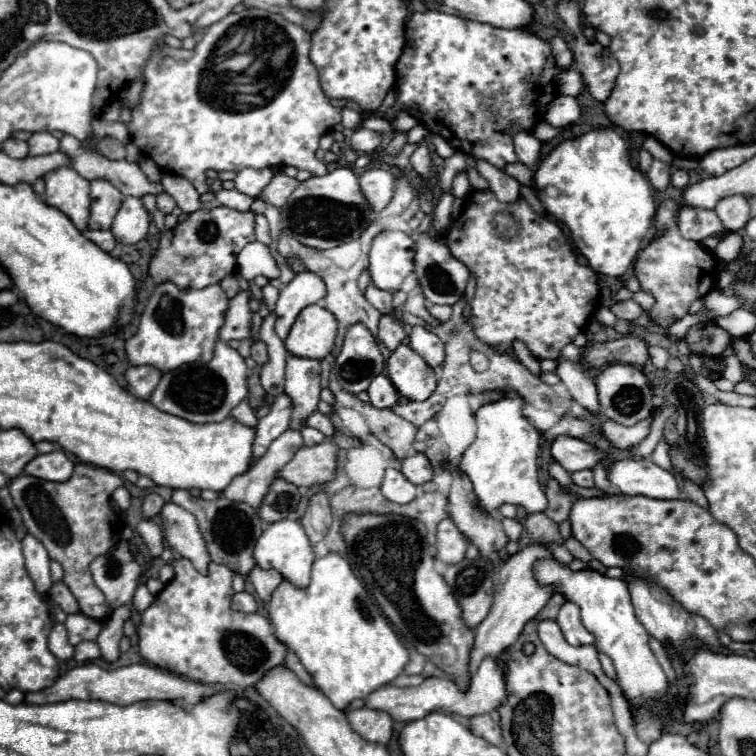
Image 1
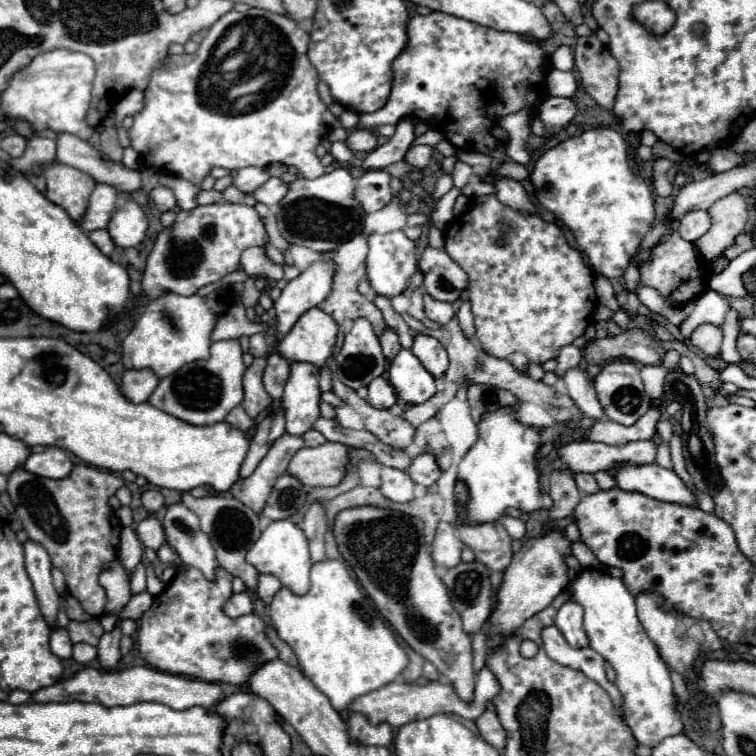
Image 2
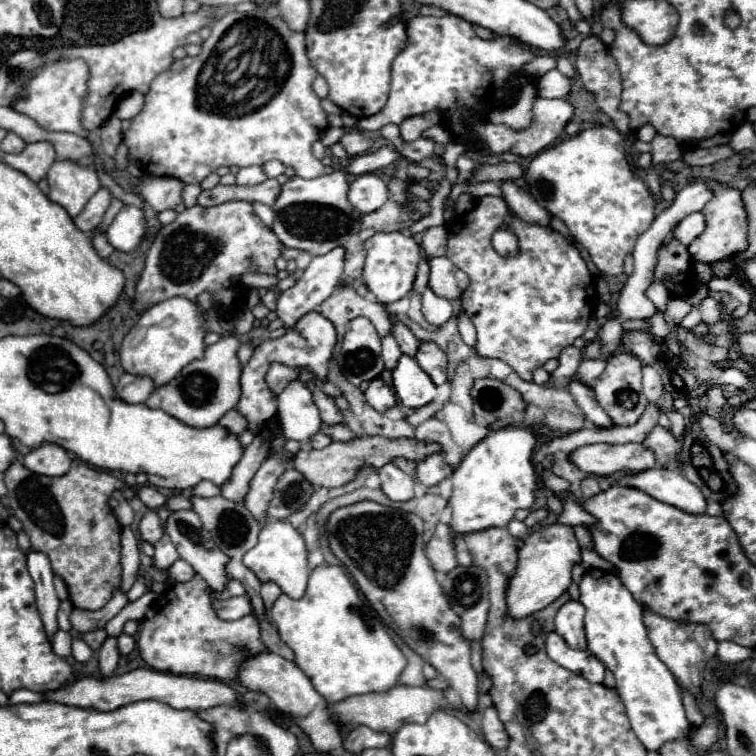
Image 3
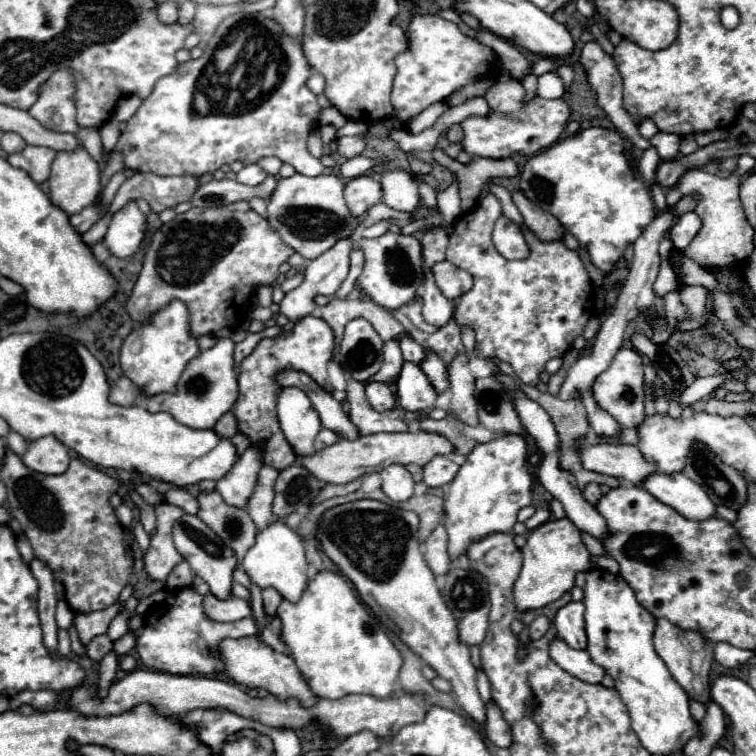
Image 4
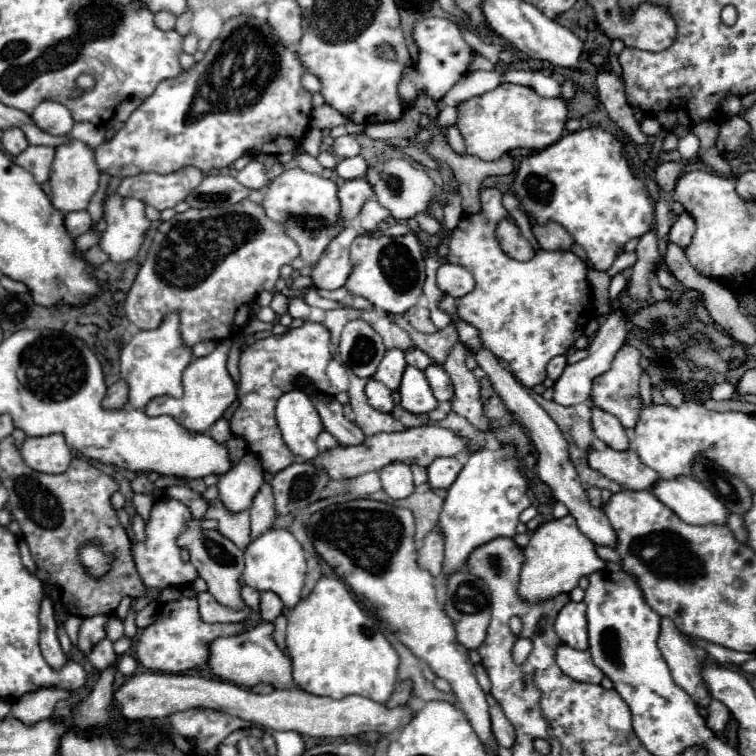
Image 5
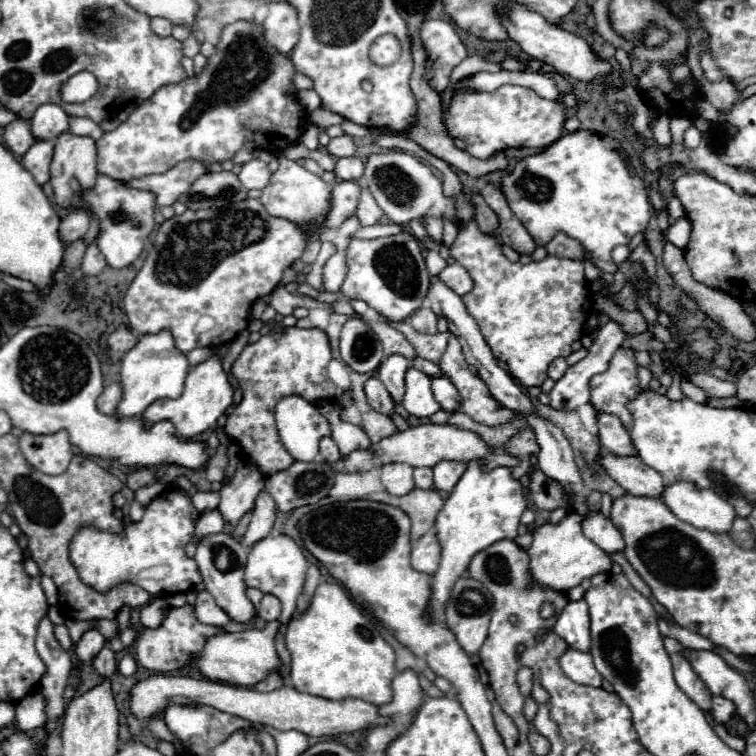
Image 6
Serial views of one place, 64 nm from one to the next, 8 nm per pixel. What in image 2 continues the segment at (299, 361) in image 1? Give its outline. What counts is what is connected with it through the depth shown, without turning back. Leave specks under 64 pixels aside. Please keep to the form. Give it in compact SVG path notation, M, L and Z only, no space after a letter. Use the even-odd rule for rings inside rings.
M290 362L290 378L280 406L286 412L286 432L302 436L320 416L320 368L310 362Z

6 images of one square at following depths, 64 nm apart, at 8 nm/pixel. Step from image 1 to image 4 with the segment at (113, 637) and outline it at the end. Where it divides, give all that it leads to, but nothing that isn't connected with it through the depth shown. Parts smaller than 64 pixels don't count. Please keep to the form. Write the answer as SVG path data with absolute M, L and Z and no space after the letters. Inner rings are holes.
M112 650L100 660L100 678L98 678L98 694L100 696L106 696L106 690L116 676L116 668L118 668L118 656Z

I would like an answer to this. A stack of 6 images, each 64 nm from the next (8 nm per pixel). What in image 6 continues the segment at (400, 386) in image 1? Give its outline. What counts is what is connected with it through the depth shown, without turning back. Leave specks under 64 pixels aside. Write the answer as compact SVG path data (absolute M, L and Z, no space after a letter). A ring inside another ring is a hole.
M408 368L406 372L406 394L402 398L402 406L408 414L418 418L430 418L440 410L440 404L432 396L430 378L416 368Z

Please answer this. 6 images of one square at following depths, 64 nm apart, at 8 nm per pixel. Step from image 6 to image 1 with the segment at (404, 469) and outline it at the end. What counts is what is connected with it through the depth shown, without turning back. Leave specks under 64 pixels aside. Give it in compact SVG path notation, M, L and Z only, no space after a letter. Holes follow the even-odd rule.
M396 468L386 470L384 482L380 486L384 496L396 504L408 504L416 498L416 486L404 478L404 474Z

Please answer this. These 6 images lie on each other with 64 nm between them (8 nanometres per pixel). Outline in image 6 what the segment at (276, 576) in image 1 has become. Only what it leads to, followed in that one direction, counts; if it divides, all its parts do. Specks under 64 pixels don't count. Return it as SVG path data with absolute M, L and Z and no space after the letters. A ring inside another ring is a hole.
M264 594L262 602L260 602L260 608L258 608L258 616L266 622L272 622L272 620L278 620L280 616L280 610L282 610L282 604L276 596L272 594Z

